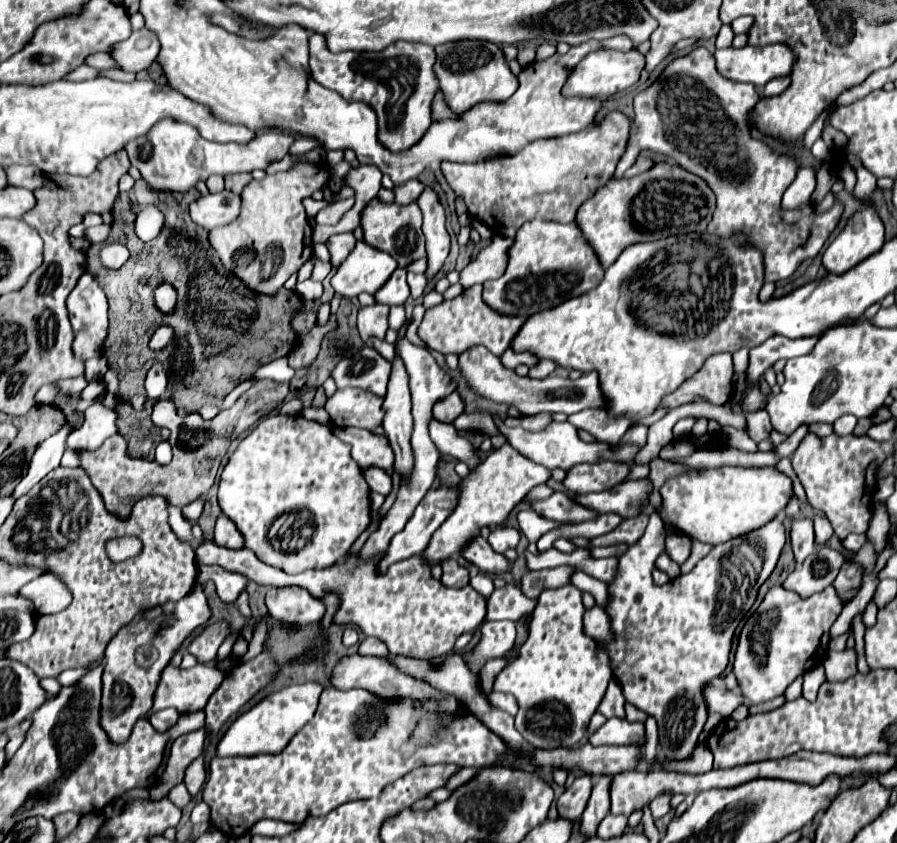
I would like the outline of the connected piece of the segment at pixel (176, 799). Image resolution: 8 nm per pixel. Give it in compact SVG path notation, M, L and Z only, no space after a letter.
M181 782L181 784L177 784L175 788L171 788L171 790L169 790L169 800L171 800L175 806L183 808L183 806L187 806L187 804L193 800L193 796L187 792L185 784Z

